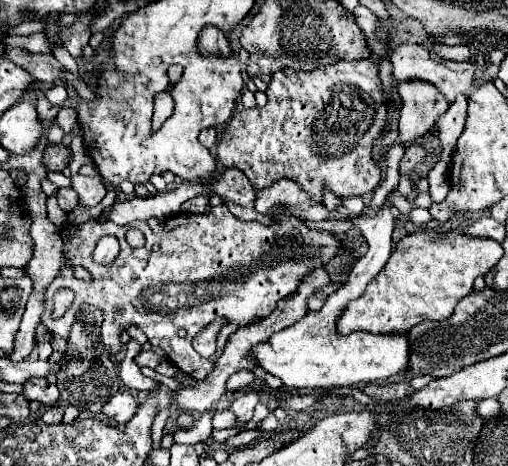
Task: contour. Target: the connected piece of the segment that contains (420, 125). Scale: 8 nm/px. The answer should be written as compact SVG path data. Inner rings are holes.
M421 79L399 83L399 95L403 101L399 113L399 141L411 145L413 139L433 129L437 117L447 111L449 103L433 83Z

